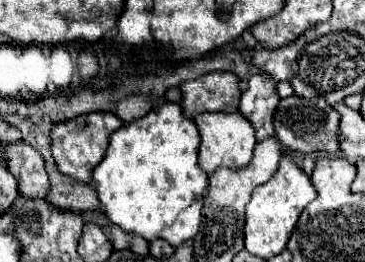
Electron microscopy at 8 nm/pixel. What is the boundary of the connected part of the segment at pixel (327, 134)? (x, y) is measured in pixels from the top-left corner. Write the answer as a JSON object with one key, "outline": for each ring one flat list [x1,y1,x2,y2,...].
{"outline":[[289,95,279,101,273,117,275,125,275,135,277,139,299,153,329,153,337,155,339,153,339,113,327,101,319,101,319,97,313,99,301,99,295,95]]}

